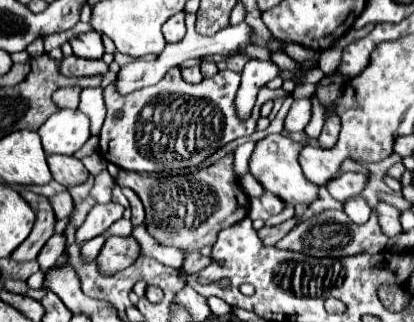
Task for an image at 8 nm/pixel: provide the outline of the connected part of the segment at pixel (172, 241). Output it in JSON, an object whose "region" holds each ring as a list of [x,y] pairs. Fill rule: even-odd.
{"region":[[[234,151],[224,155],[220,161],[206,169],[198,169],[186,175],[170,175],[170,177],[150,177],[149,174],[139,174],[121,169],[116,183],[128,187],[138,193],[146,209],[146,227],[148,233],[160,245],[174,245],[190,253],[184,261],[184,273],[192,275],[208,267],[212,261],[200,257],[198,251],[206,245],[214,245],[218,231],[242,221],[248,215],[248,195],[238,185],[234,173]],[[236,181],[236,183],[234,183]],[[236,185],[236,187],[234,187]]]}

